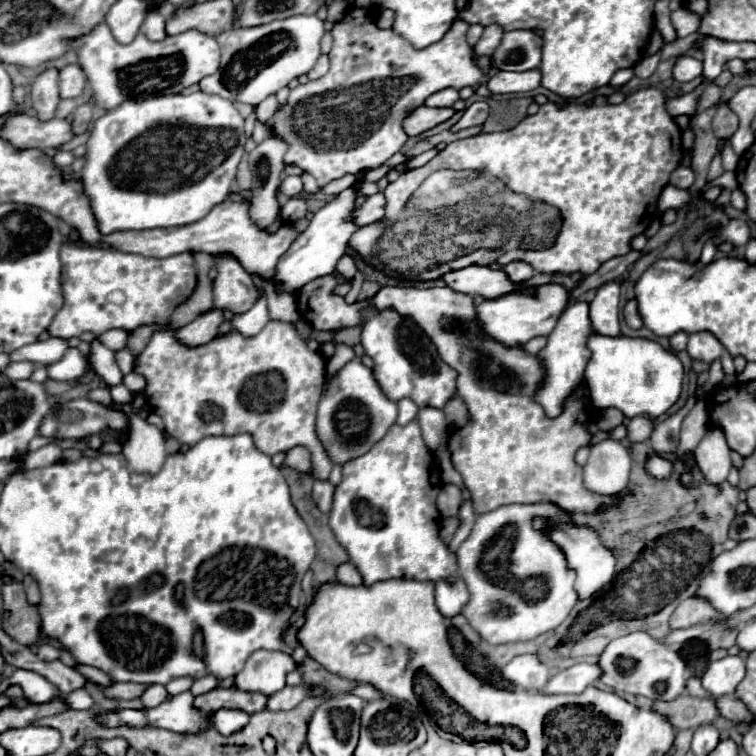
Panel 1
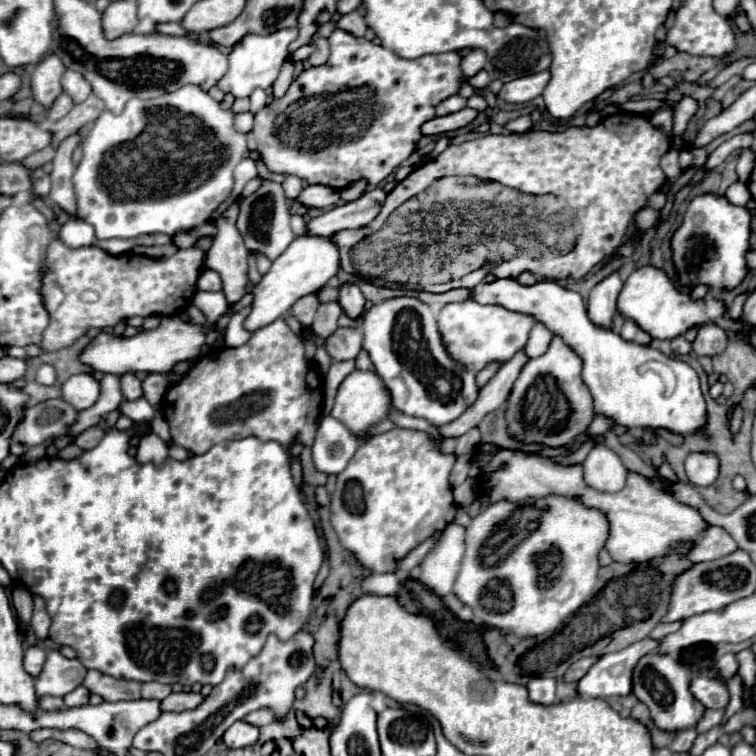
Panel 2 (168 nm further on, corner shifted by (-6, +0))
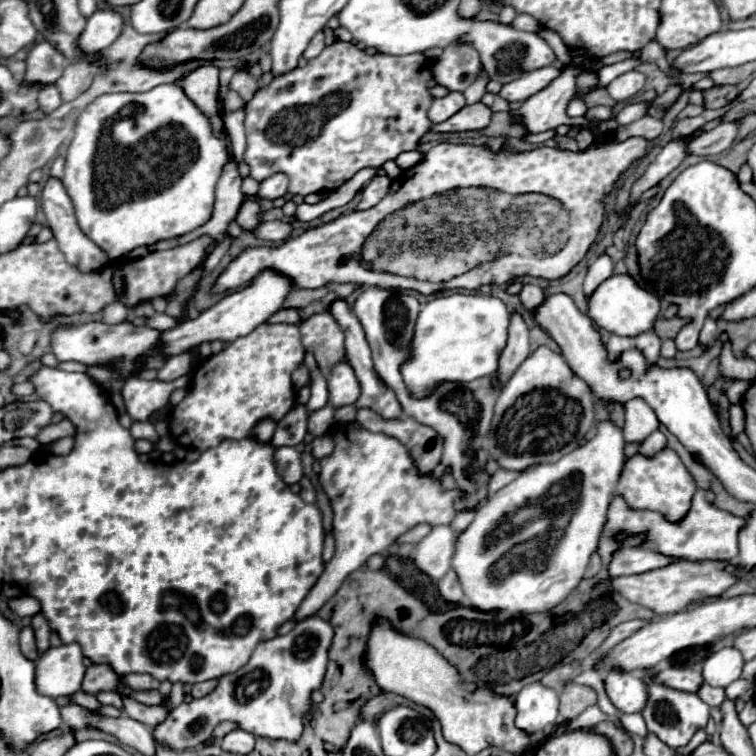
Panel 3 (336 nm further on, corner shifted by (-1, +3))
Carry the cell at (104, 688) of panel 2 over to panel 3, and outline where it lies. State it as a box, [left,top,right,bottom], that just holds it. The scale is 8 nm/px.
[123,697,171,727]

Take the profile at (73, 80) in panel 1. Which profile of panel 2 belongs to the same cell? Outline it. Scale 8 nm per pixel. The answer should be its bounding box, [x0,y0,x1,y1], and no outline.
[62,70,92,102]

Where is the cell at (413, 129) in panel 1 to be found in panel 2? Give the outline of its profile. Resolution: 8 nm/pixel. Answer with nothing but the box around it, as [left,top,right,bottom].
[422,108,476,134]

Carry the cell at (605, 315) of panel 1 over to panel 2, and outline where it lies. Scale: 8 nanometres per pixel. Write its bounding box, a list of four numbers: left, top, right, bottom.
[588,274,622,330]

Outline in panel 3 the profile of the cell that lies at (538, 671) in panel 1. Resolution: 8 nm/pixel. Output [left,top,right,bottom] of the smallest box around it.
[515,683,559,739]

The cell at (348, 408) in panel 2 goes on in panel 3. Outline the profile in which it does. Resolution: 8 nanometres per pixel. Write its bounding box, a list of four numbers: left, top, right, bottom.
[327,361,361,409]

